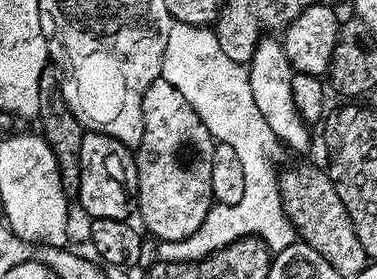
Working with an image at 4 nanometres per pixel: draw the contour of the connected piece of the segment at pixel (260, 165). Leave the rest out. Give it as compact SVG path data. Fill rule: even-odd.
M173 21L170 36L166 40L166 52L162 56L160 77L165 78L170 84L174 84L174 88L178 88L178 92L182 92L182 96L186 96L190 108L194 108L194 112L198 112L202 124L206 124L206 128L212 133L217 143L230 144L231 148L234 148L235 155L238 156L239 163L242 164L245 188L242 200L239 200L238 203L229 206L212 205L206 220L202 220L199 228L186 240L160 242L158 246L160 248L159 257L177 262L198 262L201 258L212 255L215 250L221 250L234 244L239 238L250 237L263 240L268 245L269 251L272 252L279 252L287 246L291 246L293 242L297 241L298 235L292 227L292 222L286 216L280 195L280 174L278 169L276 170L278 141L274 132L270 130L270 126L266 124L266 118L262 116L254 102L247 69L241 63L230 60L230 56L226 56L226 52L222 52L222 44L218 44L215 29Z

